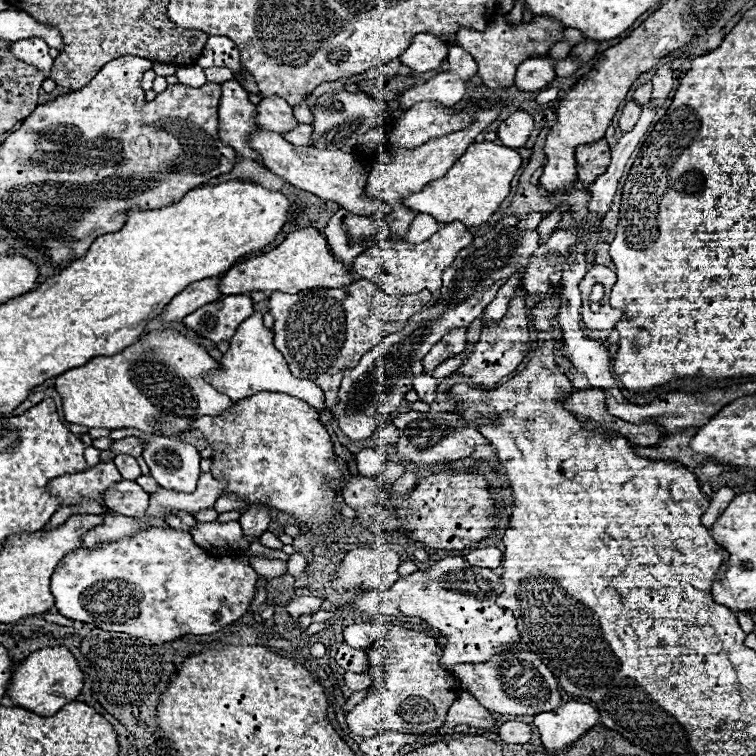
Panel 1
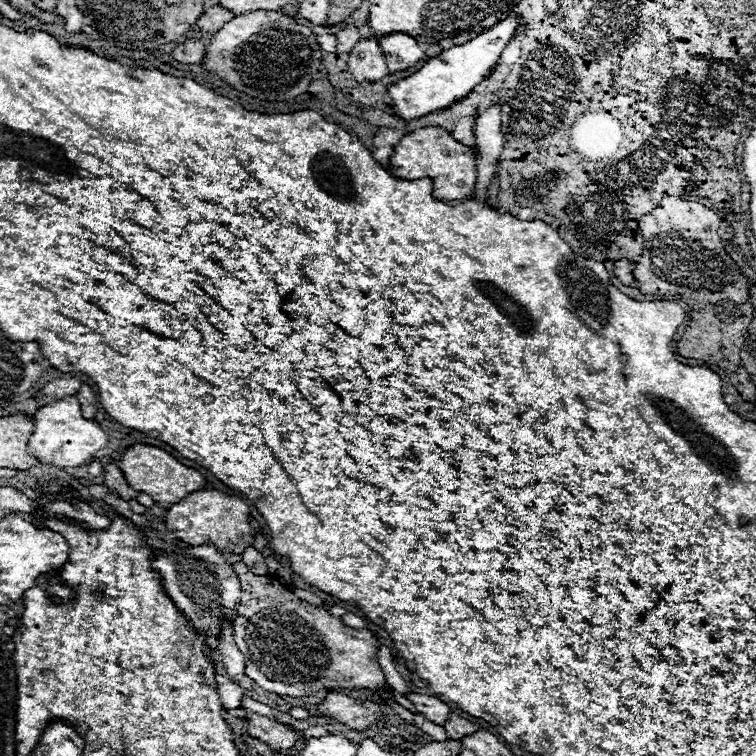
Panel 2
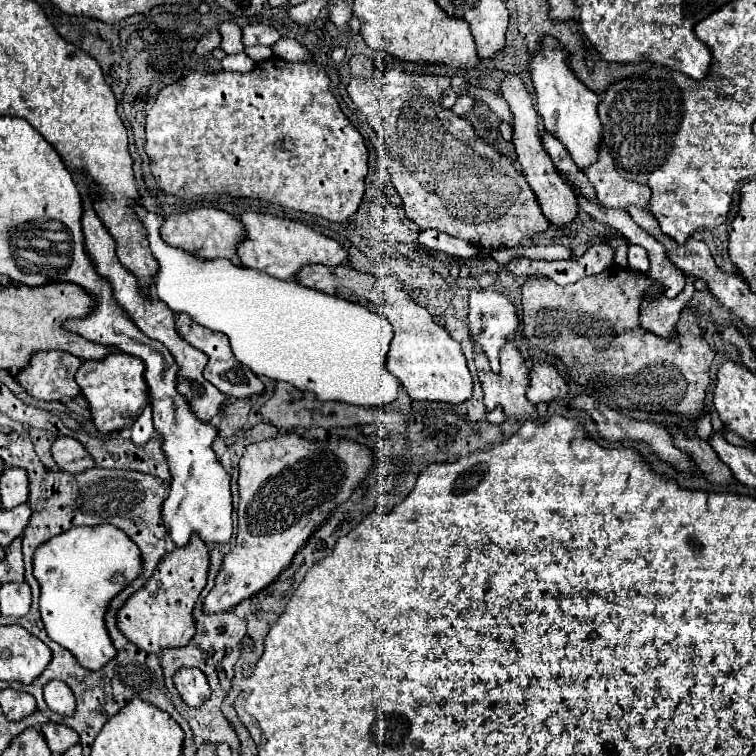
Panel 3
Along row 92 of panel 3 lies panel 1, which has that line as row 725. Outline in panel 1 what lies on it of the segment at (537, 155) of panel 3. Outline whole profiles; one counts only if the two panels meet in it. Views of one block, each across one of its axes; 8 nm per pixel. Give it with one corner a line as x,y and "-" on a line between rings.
510,720
498,728
498,734
508,744
528,744
530,736
532,736
532,728
526,722

